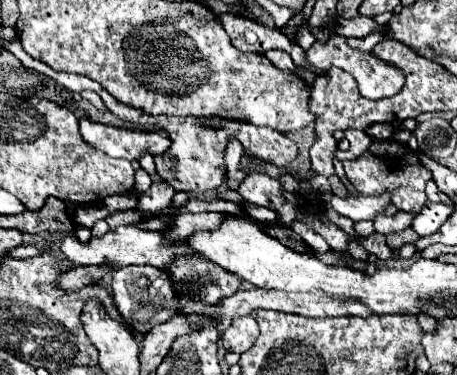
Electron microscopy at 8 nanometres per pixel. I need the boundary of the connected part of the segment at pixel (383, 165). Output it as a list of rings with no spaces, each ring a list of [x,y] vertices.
[[[387,140],[373,142],[359,158],[345,160],[343,168],[345,168],[347,180],[355,186],[357,192],[363,192],[363,194],[389,192],[391,204],[395,204],[405,212],[419,212],[421,206],[427,202],[425,184],[431,180],[431,174],[429,170],[425,170],[425,166],[421,166],[417,156],[411,150],[403,148],[401,144],[387,142]]]

